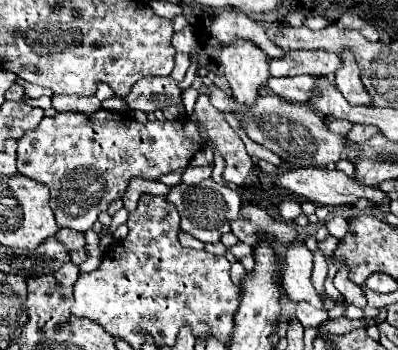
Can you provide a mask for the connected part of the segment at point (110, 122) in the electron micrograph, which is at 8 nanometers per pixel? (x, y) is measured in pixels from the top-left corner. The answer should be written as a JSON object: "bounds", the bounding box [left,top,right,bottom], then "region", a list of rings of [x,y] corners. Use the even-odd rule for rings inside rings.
{"bounds":[18,94,254,232],"region":[[[200,94],[194,112],[193,117],[170,120],[166,124],[158,120],[140,124],[132,116],[108,110],[98,110],[96,114],[62,112],[54,118],[44,116],[34,130],[18,140],[18,172],[32,174],[34,180],[50,188],[50,208],[62,228],[86,232],[98,214],[108,210],[110,202],[122,198],[132,178],[158,180],[172,170],[188,166],[200,144],[204,144],[198,136],[198,127],[203,125],[226,160],[222,176],[236,186],[244,186],[254,160],[246,152],[242,138],[232,130],[224,114],[212,106],[206,94]]]}

